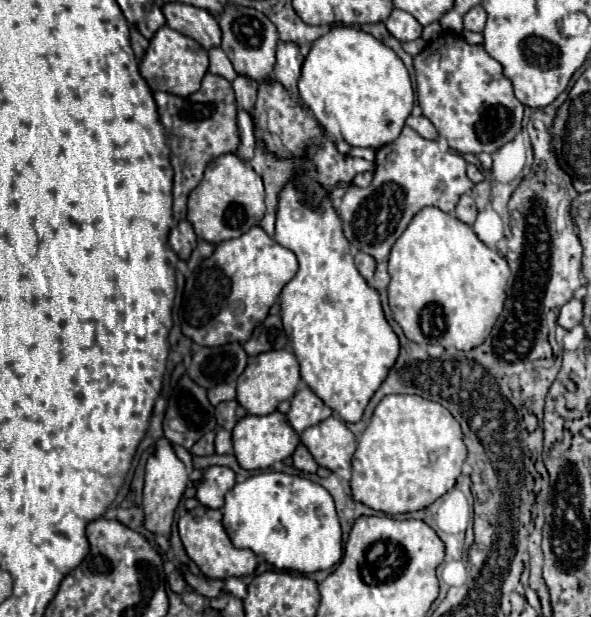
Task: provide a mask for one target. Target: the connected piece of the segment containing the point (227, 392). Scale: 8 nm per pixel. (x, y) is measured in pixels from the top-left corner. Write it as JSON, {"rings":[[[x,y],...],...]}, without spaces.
{"rings":[[[218,384],[218,386],[208,390],[208,398],[214,406],[224,402],[224,400],[232,400],[234,396],[236,396],[236,388],[232,384]]]}

